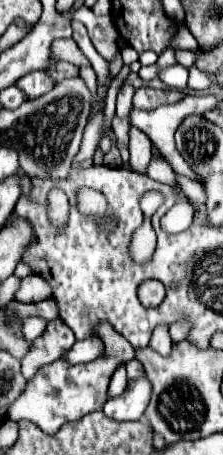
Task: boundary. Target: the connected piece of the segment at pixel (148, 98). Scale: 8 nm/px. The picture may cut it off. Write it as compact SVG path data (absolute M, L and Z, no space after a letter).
M139 88L133 96L133 106L141 110L155 110L161 104L171 102L169 90L155 90L155 88Z

